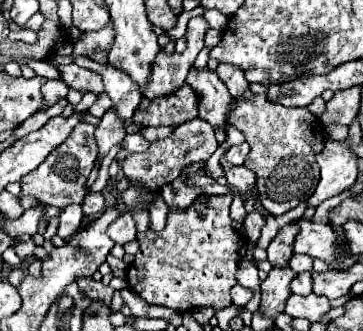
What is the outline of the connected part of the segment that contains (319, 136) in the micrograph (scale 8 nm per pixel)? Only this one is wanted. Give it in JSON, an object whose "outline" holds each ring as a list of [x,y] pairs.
{"outline":[[[250,89],[234,101],[236,107],[228,111],[226,119],[228,125],[242,131],[252,147],[244,165],[256,173],[256,187],[264,209],[268,209],[272,215],[282,215],[294,209],[300,201],[306,201],[316,189],[316,155],[326,143],[322,123],[308,111],[308,107],[284,107],[266,99],[264,93],[252,93]]]}

